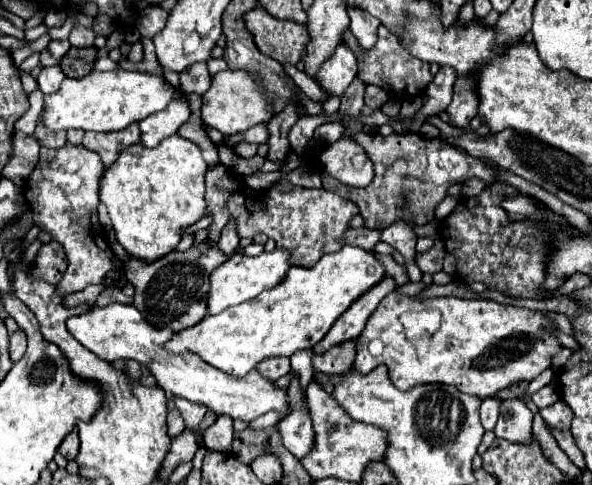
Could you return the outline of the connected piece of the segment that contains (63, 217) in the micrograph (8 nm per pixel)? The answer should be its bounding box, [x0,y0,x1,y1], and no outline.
[25,143,121,295]

